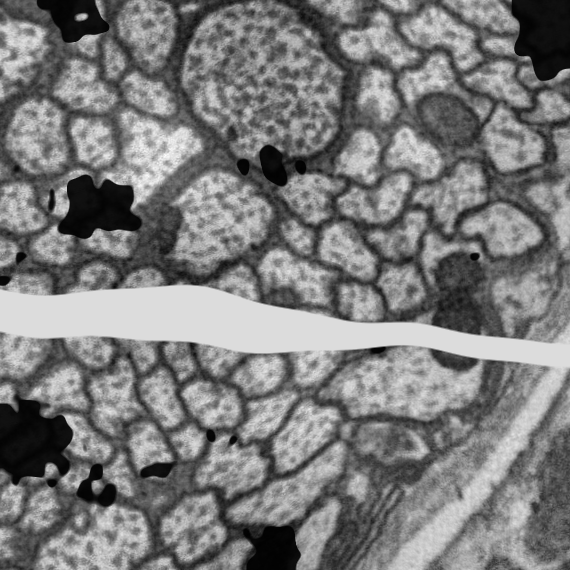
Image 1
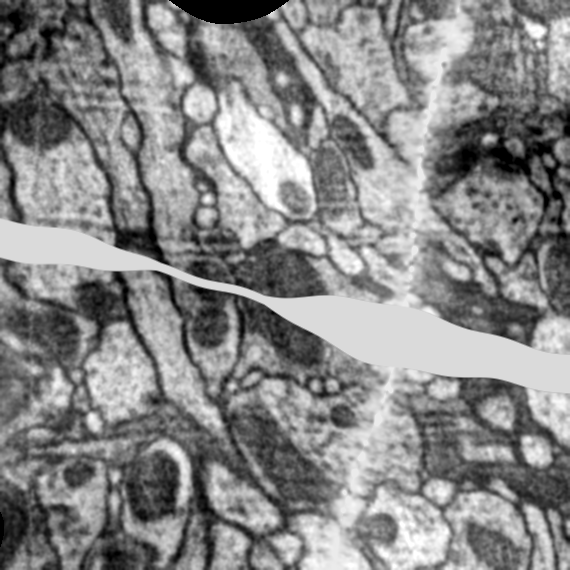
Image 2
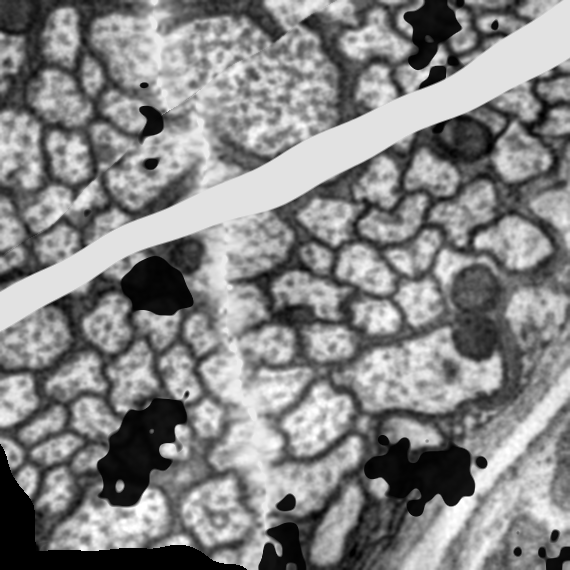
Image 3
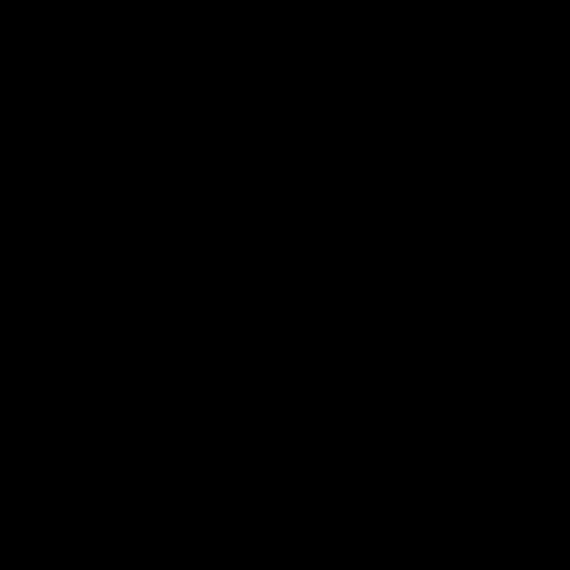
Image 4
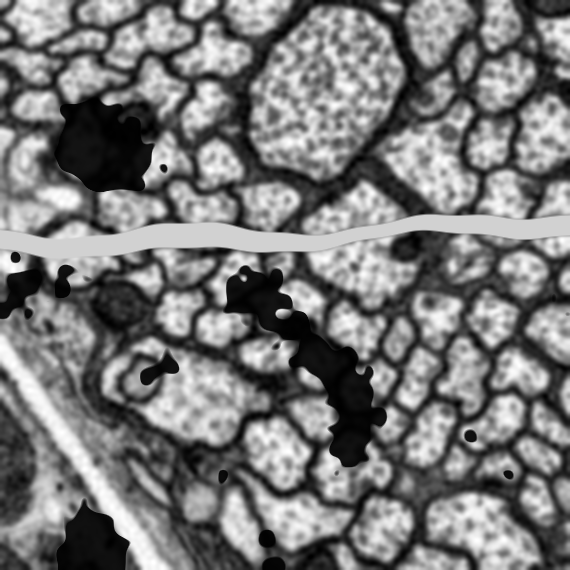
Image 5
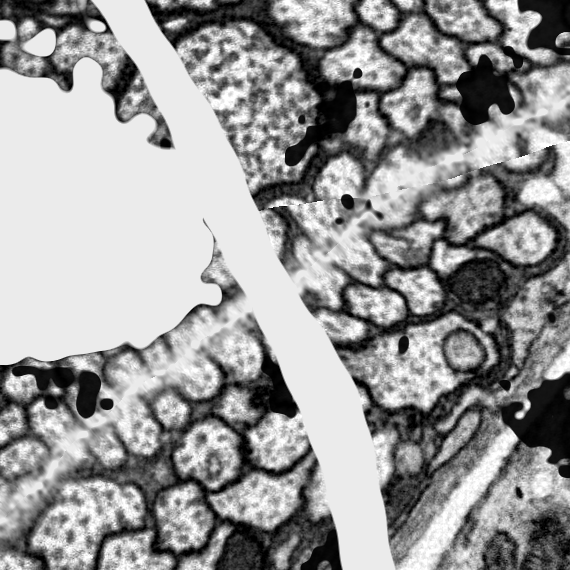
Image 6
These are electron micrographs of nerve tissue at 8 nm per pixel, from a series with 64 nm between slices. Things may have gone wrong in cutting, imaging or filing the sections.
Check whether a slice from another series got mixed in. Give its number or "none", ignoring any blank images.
2

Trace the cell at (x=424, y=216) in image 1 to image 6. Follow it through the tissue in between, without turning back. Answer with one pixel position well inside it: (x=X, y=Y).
(x=408, y=248)

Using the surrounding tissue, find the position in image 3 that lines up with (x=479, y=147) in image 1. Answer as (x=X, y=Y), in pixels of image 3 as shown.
(x=495, y=161)

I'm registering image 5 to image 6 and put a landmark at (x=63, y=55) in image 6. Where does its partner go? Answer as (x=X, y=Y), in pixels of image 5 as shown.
(x=466, y=23)

